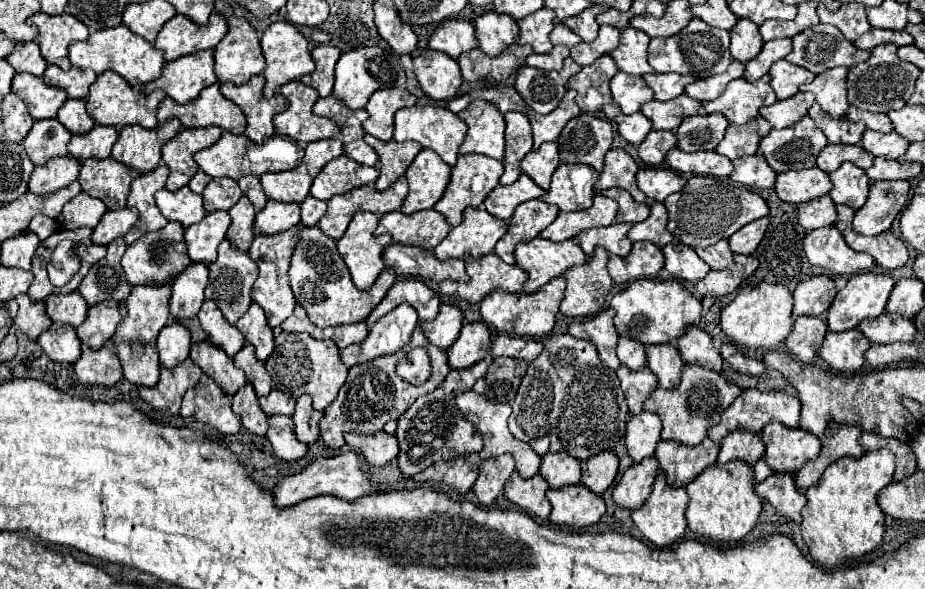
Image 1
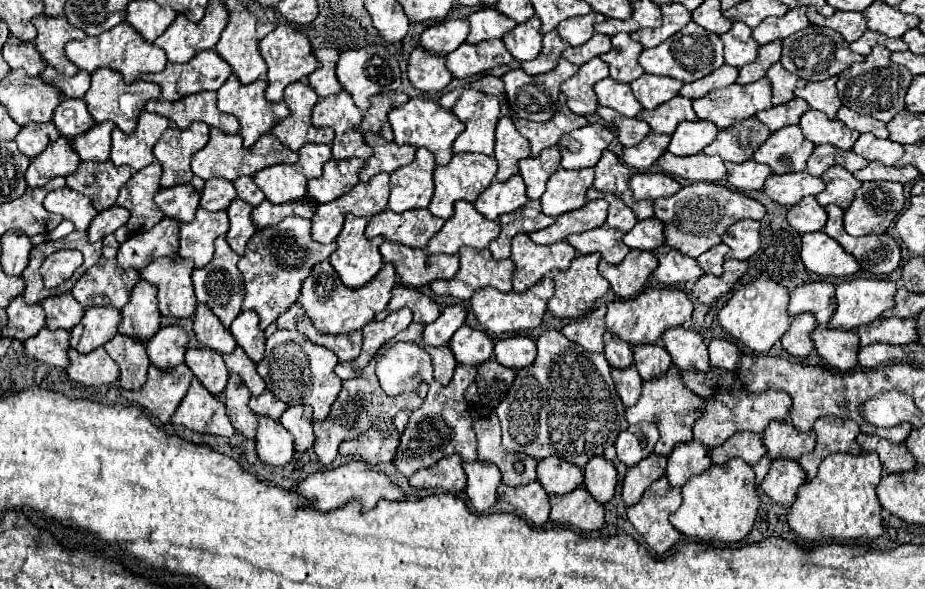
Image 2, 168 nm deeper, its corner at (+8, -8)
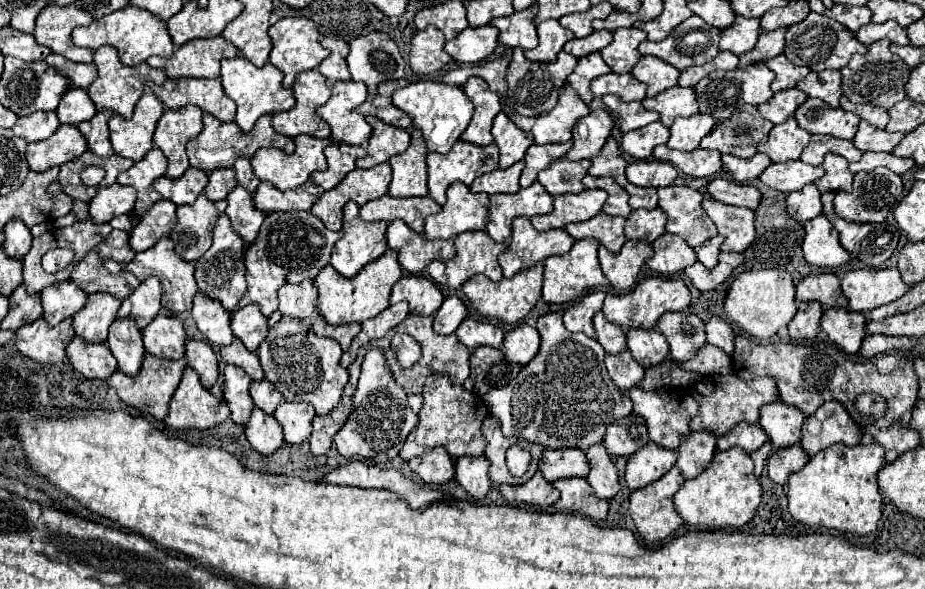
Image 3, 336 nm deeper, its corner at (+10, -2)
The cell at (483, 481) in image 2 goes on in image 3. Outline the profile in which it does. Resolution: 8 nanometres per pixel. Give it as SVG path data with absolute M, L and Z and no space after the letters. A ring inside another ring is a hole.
M463 456L455 462L455 480L473 496L483 498L489 488L489 460L485 456Z

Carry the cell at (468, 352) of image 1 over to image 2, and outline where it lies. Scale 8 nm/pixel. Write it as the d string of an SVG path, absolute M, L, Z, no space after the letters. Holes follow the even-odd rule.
M461 326L453 338L449 348L455 354L455 360L459 364L469 364L469 366L479 366L481 362L487 362L493 354L493 340L475 328Z

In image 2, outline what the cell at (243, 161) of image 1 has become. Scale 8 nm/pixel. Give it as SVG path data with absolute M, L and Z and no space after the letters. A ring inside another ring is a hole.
M213 128L211 130L211 138L205 144L205 148L201 148L199 152L193 154L191 160L191 170L195 176L203 178L203 180L211 180L211 178L225 178L225 180L235 180L239 176L255 176L259 170L267 168L267 166L275 166L275 164L297 164L299 156L297 152L291 152L289 148L285 148L279 140L275 140L275 136L265 134L261 136L261 140L253 146L253 148L245 148L241 144L241 136L233 134L221 134L221 130Z

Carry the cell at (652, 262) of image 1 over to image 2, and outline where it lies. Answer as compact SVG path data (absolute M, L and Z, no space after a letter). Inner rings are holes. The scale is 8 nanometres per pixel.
M629 250L625 260L617 266L607 264L605 260L599 262L599 272L603 274L603 278L609 280L611 290L619 298L629 298L633 294L639 294L649 274L655 268L657 268L655 254L645 250Z

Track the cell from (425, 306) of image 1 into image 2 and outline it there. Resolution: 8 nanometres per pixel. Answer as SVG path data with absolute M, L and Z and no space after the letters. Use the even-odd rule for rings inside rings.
M399 284L399 286L393 288L393 296L391 296L387 308L381 310L375 318L377 318L377 320L383 320L389 312L399 310L399 308L403 308L403 306L407 306L407 308L413 312L413 320L415 320L415 322L421 322L421 324L431 324L431 322L435 322L437 316L439 316L439 306L437 306L437 302L433 302L427 294L423 294L423 292L417 290L417 288L407 288L407 286L403 286L403 284Z

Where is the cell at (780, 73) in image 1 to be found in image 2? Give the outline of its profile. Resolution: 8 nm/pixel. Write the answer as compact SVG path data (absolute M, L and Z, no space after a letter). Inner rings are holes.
M779 62L773 64L769 70L767 70L767 78L771 82L771 88L773 88L773 106L777 104L783 104L783 102L789 102L795 94L797 88L803 88L807 82L791 72L787 72Z

